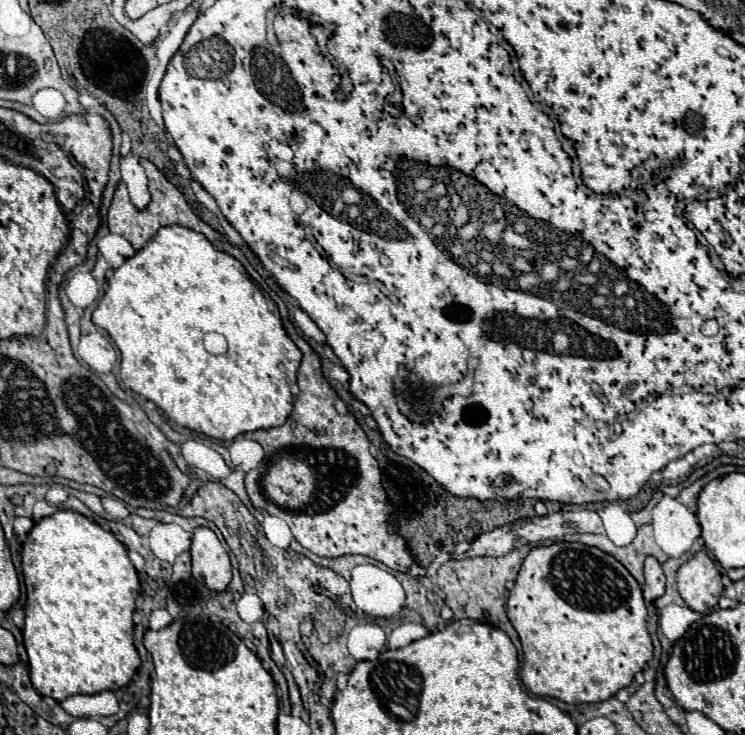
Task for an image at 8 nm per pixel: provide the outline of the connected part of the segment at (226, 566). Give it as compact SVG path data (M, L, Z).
M198 526L192 534L192 576L204 578L204 584L210 590L222 592L232 580L232 566L226 548L220 544L218 536L206 528Z

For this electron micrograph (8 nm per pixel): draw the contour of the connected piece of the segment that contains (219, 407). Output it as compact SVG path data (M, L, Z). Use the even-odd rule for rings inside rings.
M164 226L156 232L156 236L152 236L152 240L148 240L148 244L138 250L132 258L128 258L120 268L114 270L112 278L108 280L108 290L104 294L104 298L98 302L98 308L92 314L92 322L100 328L104 328L110 338L116 342L120 354L122 354L122 368L120 368L120 378L124 382L126 388L130 388L136 394L146 396L148 400L152 400L158 408L164 410L164 414L174 420L180 428L190 428L196 430L200 434L206 434L208 438L214 440L222 440L222 442L230 442L234 440L238 434L246 434L246 432L256 432L256 430L264 430L264 428L276 428L280 424L284 424L292 412L292 386L296 384L296 372L302 360L302 352L296 348L296 344L288 338L286 330L282 328L280 316L276 312L268 310L267 299L261 288L246 274L244 266L232 258L230 254L218 252L212 248L212 244L198 232L188 230L184 226ZM206 332L218 332L228 340L228 350L222 356L212 356L204 350L202 344L202 336Z

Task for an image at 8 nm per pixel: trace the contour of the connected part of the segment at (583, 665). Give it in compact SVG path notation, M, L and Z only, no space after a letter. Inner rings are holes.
M556 542L552 546L544 546L544 548L532 548L530 554L524 558L522 562L522 568L518 572L518 578L514 582L514 588L510 590L510 596L508 596L508 618L514 626L514 630L518 632L520 636L520 642L522 642L522 652L524 652L524 666L522 666L522 684L536 696L550 696L550 698L558 698L562 702L568 702L568 704L592 704L592 702L604 702L608 698L612 698L620 688L626 688L632 680L634 680L634 674L644 670L644 666L652 660L652 640L650 640L650 634L646 630L646 608L644 608L644 598L642 598L642 588L640 584L636 582L636 578L610 554L598 550L598 548L592 548L592 546L586 546L586 544L580 544L580 542Z

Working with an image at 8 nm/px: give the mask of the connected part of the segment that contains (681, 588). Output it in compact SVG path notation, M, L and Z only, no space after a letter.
M698 552L682 564L676 582L680 596L694 612L712 610L724 590L722 576L706 552Z

